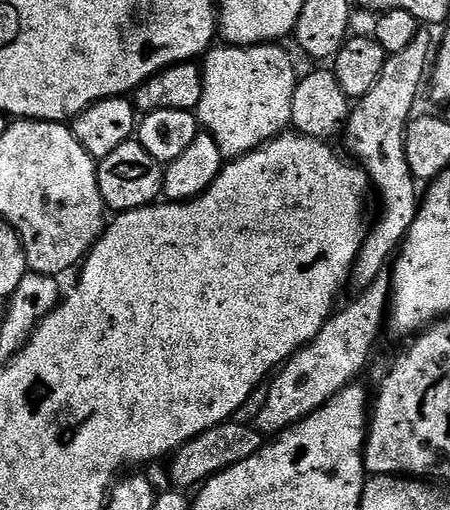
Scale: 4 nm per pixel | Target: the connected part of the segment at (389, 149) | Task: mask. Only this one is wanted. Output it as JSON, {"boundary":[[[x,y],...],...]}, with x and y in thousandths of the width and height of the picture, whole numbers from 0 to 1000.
{"boundary":[[[947,53],[931,55],[922,78],[907,88],[904,96],[898,96],[891,104],[860,110],[853,137],[844,143],[836,167],[789,204],[789,210],[780,216],[778,233],[769,241],[764,259],[769,288],[789,304],[784,310],[791,314],[793,325],[802,327],[822,349],[824,369],[833,376],[840,373],[840,390],[849,396],[840,406],[840,431],[833,437],[829,431],[820,439],[813,467],[807,469],[804,486],[787,514],[782,555],[789,555],[789,565],[796,567],[827,559],[827,551],[836,551],[836,543],[860,529],[858,506],[867,498],[873,502],[891,486],[893,471],[902,467],[902,459],[911,453],[911,443],[933,404],[933,375],[927,375],[931,369],[924,365],[922,347],[907,331],[907,308],[898,300],[893,271],[902,265],[902,249],[922,220],[920,206],[933,178],[933,167],[944,143],[949,149],[956,131],[964,78],[960,80],[960,69],[953,61],[958,59]]]}

